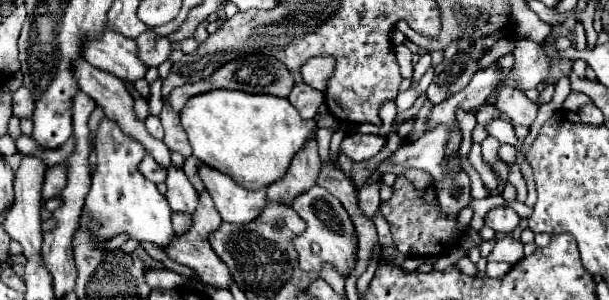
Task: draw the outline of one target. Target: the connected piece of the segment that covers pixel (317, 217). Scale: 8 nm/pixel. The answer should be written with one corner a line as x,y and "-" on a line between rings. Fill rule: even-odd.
315,185
315,187
311,187
309,191
297,195
295,201
291,203
291,207
293,207
293,209
299,213
299,217
307,223
305,231
293,239
293,247
295,247
297,255
299,255
299,269
301,269
301,271
319,271
321,265
329,261
329,263
333,263
333,265
337,267
337,271
339,271
343,277
347,277
347,275
353,271
353,267
355,267
355,263
351,263
351,261
355,259
355,257
353,257
353,251
355,251
353,247
355,247
355,245
353,245
353,241
351,241
353,223
351,223
351,219
349,219
347,211
341,207
339,199
335,199
327,189
-
313,243
317,243
317,245
321,247
319,253
315,253
315,251
311,249

